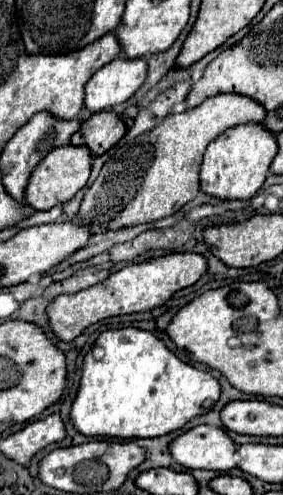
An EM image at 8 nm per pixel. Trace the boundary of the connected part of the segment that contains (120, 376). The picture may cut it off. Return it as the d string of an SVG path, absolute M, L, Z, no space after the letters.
M134 327L104 331L96 345L89 352L93 359L90 355L84 357L80 387L70 409L70 423L82 435L120 439L160 437L212 409L220 397L220 385L208 371L182 363L150 331Z

